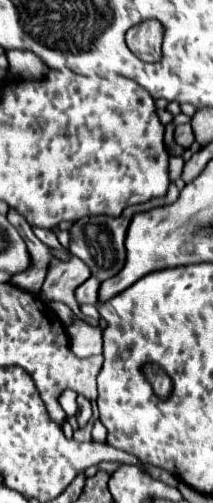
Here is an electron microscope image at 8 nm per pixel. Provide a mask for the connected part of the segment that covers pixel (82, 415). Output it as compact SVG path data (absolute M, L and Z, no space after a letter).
M77 397L77 405L79 405L77 415L75 415L77 417L77 423L79 423L79 427L85 427L87 421L91 419L91 403L85 397Z

